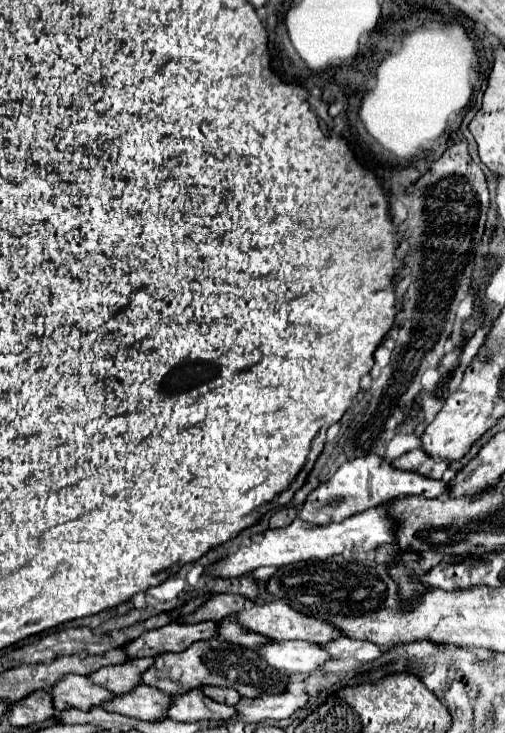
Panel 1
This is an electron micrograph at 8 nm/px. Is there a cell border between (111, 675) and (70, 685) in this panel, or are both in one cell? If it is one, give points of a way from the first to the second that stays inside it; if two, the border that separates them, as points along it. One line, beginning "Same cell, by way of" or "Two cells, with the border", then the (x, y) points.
Two cells, with the border (89, 677), (94, 683), (104, 686), (116, 695)

